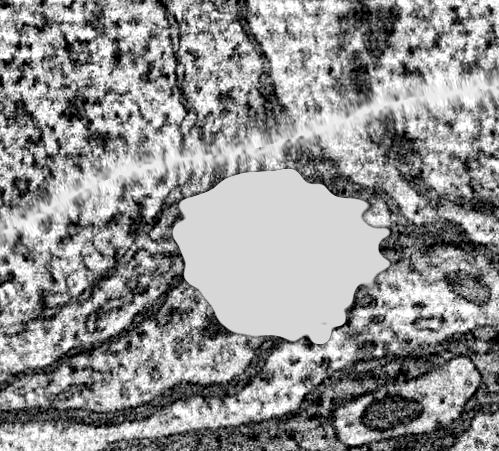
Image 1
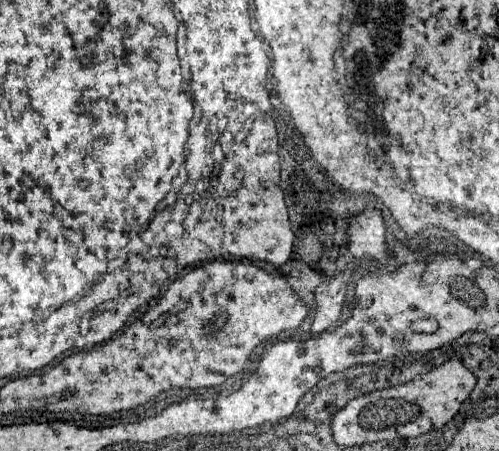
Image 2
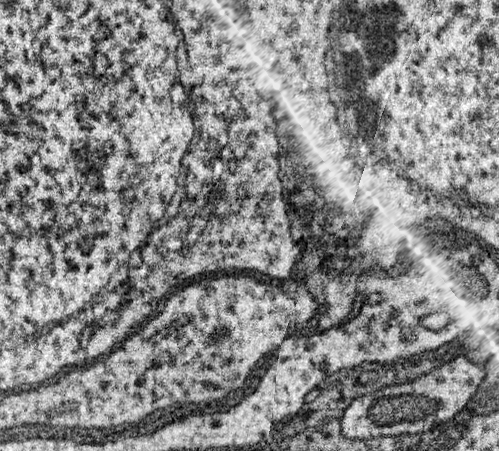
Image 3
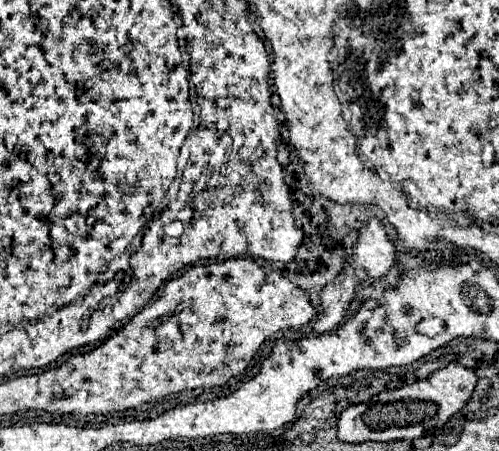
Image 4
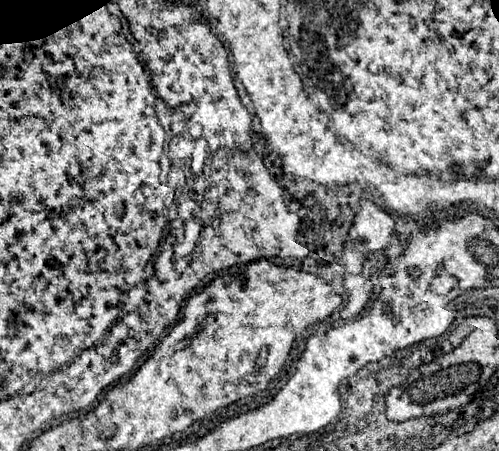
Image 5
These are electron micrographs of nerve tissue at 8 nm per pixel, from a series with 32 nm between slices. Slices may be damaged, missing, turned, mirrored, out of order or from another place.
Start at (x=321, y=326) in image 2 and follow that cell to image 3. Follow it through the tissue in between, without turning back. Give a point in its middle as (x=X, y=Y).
(x=339, y=298)

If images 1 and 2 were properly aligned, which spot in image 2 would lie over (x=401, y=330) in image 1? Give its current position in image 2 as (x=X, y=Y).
(x=394, y=332)

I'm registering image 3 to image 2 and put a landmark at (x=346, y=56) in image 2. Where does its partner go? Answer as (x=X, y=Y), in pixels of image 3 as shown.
(x=339, y=61)

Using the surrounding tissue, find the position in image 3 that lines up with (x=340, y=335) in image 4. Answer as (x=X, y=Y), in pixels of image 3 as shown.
(x=347, y=330)

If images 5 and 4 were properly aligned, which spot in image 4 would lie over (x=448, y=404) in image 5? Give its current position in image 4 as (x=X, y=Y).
(x=402, y=435)

